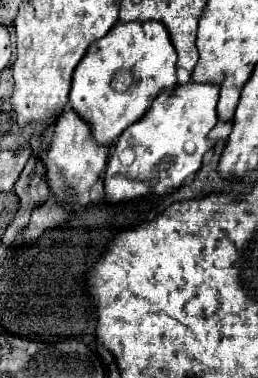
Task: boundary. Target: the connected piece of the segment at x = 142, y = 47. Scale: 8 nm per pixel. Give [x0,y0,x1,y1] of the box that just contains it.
[70,22,178,146]

